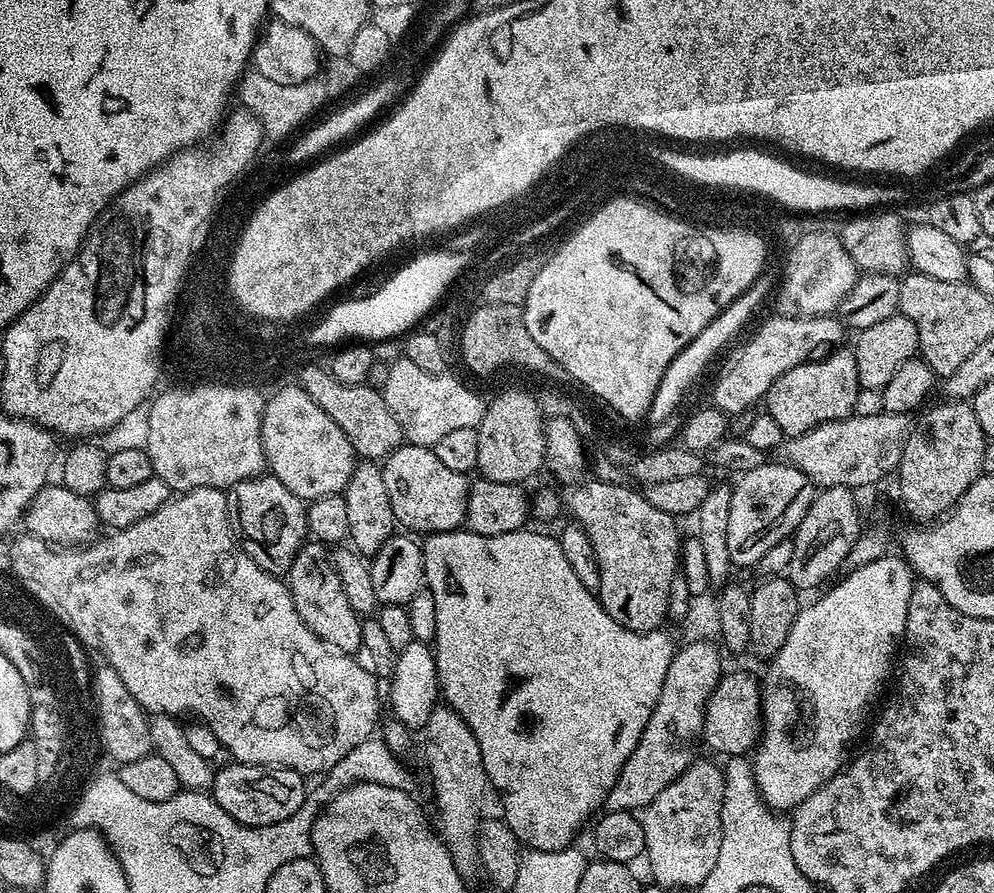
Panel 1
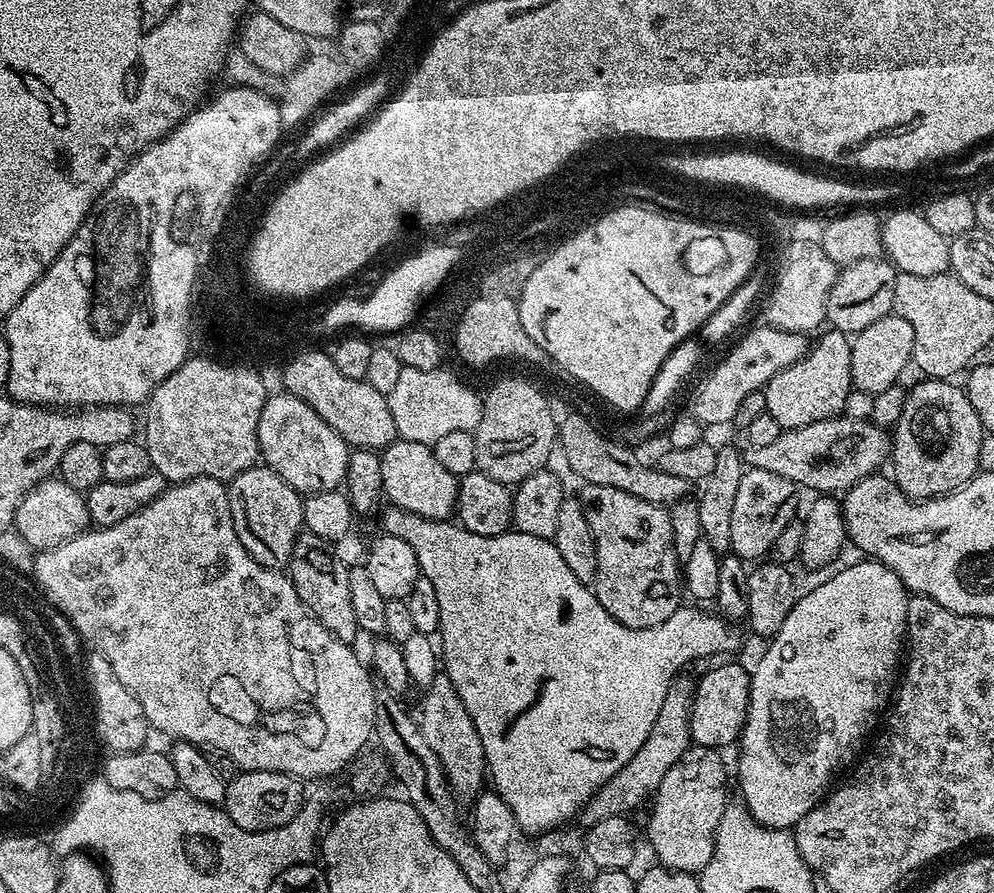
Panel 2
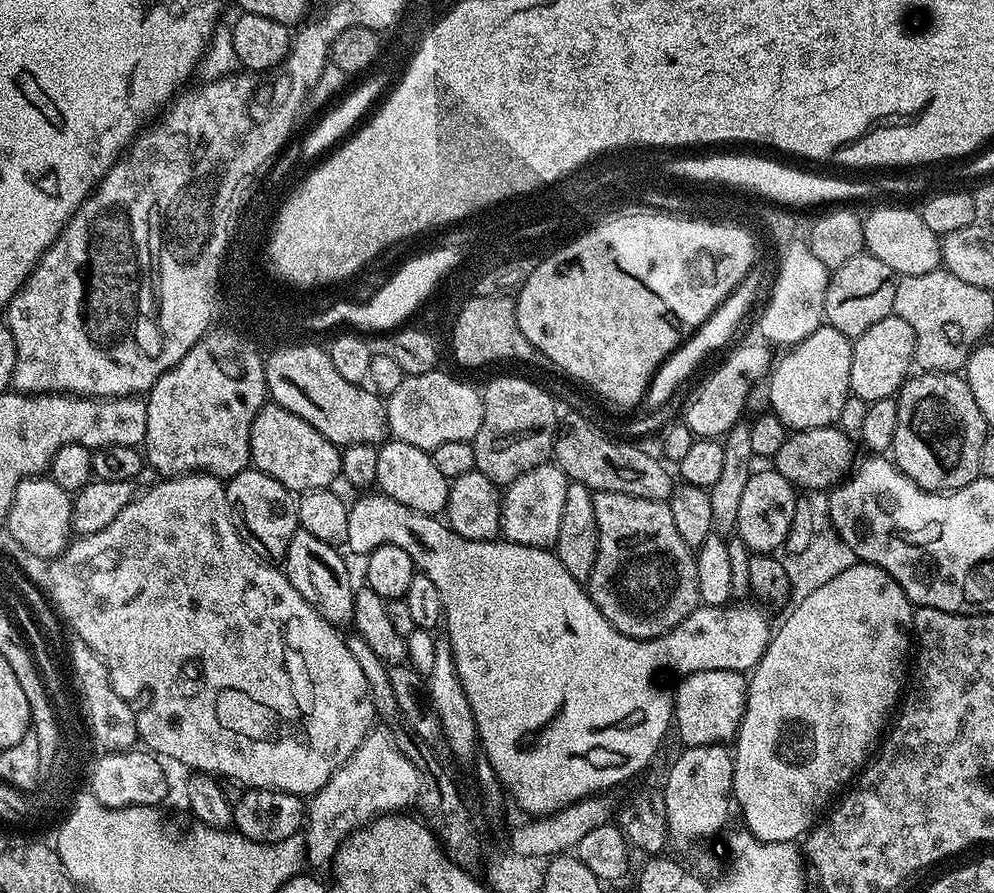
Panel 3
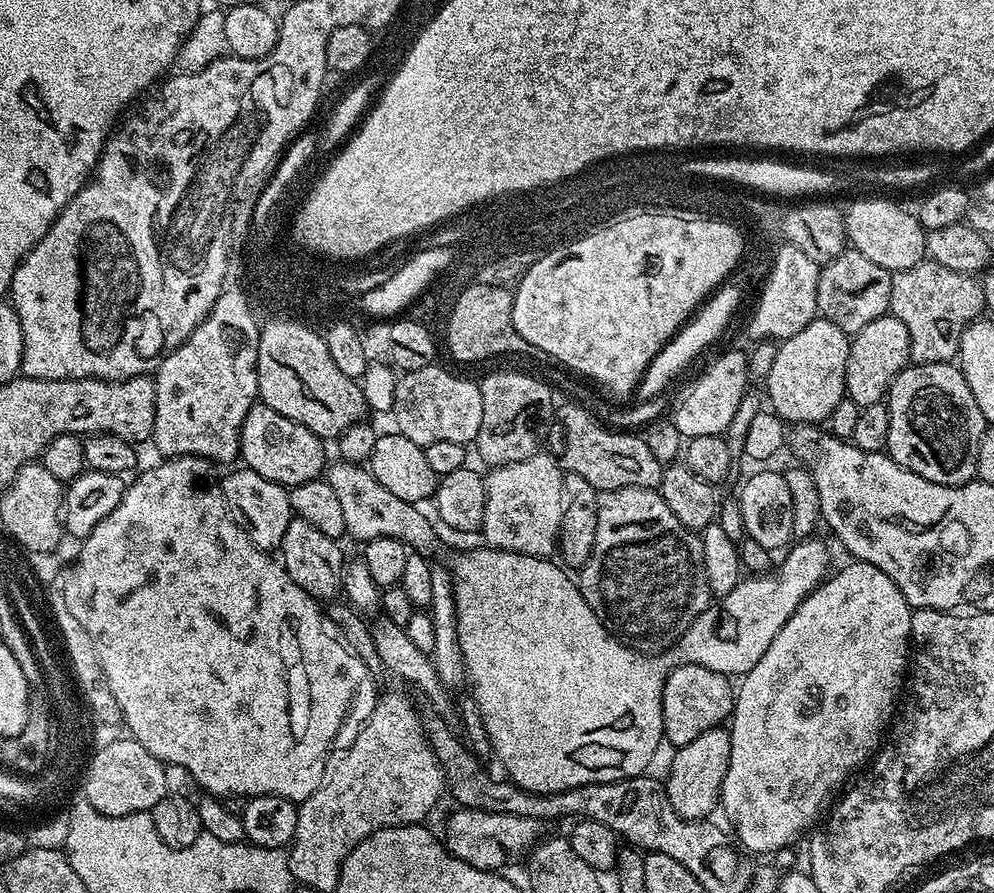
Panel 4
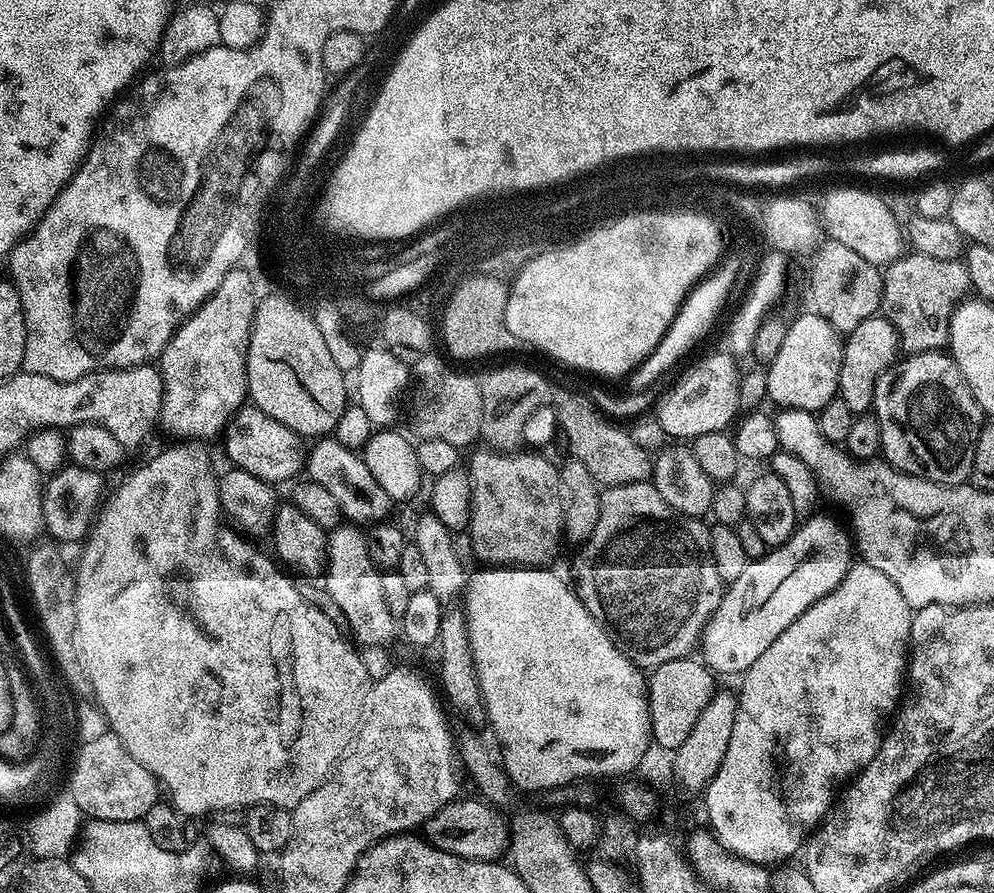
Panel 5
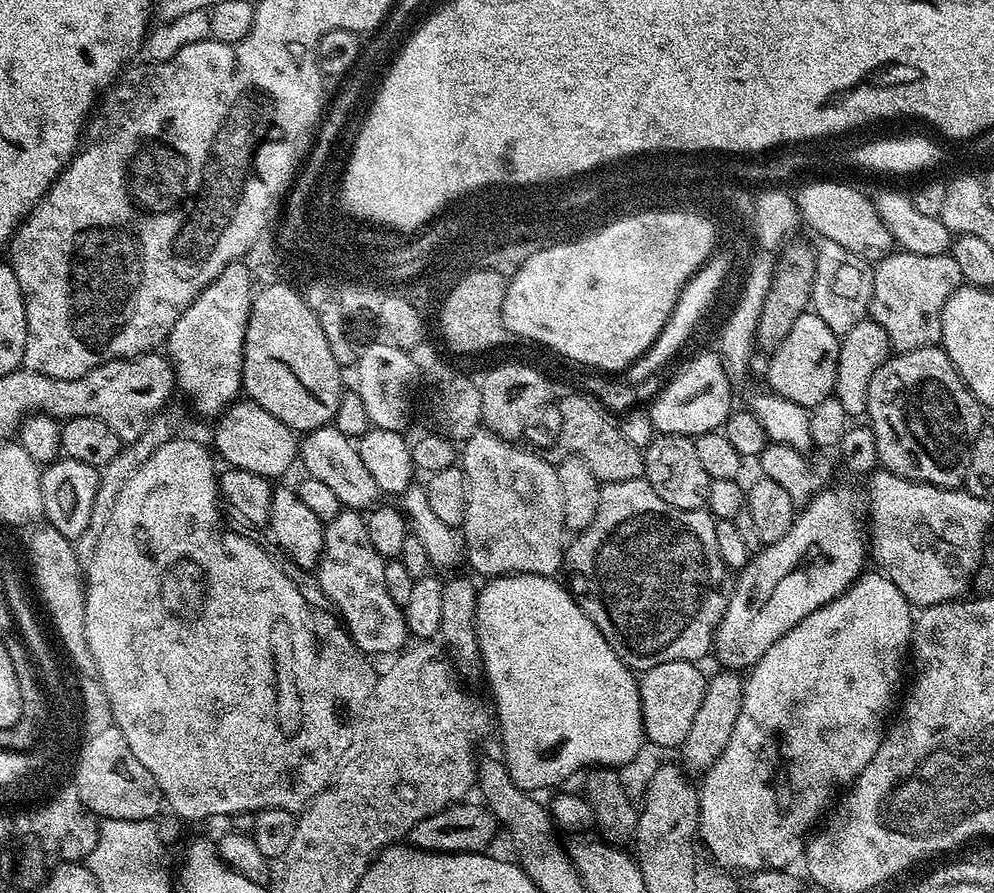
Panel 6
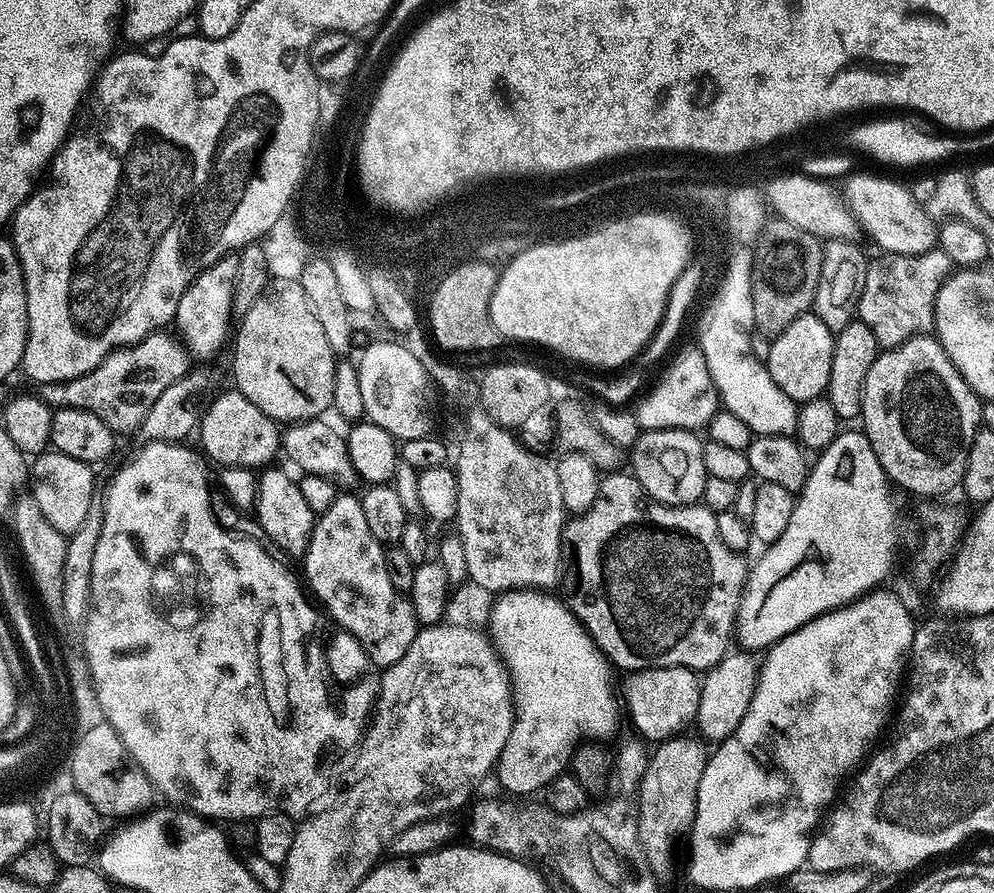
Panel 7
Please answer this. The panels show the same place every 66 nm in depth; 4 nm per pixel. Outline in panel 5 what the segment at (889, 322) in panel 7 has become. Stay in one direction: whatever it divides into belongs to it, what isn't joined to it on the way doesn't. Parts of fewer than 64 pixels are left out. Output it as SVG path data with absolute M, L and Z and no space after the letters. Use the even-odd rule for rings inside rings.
M909 251L882 272L884 285L880 312L896 328L905 353L939 352L950 344L950 322L957 306L969 295L972 283L963 259L930 258Z

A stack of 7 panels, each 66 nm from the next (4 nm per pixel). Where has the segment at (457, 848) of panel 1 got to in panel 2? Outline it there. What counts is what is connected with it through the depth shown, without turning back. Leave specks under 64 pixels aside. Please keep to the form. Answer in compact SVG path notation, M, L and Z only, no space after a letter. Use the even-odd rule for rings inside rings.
M437 674L429 688L423 689L424 701L418 711L418 723L422 730L422 738L430 745L430 750L438 756L444 776L448 779L448 788L457 801L475 801L486 788L488 763L482 750L482 738L478 738L478 730L474 730L474 721L466 714L466 706L462 706L462 698L454 690L450 678Z

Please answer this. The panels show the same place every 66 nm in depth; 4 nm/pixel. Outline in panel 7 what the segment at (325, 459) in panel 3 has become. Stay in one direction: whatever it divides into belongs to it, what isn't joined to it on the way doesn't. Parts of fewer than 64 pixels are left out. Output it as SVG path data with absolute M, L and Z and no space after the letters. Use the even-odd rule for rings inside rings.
M235 390L224 392L212 405L203 409L199 417L199 447L203 455L216 466L225 468L263 469L271 465L272 460L282 448L282 428L277 421L271 420L254 402L250 402L243 394Z

